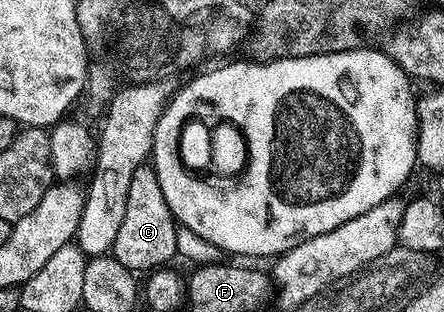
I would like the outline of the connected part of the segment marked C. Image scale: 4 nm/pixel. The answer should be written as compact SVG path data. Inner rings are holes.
M143 163L136 167L132 175L132 187L128 187L128 207L124 207L124 219L120 222L120 231L116 231L112 256L132 271L149 271L169 266L173 262L170 260L175 260L177 254L179 228L164 199L164 193L160 191L153 164Z

